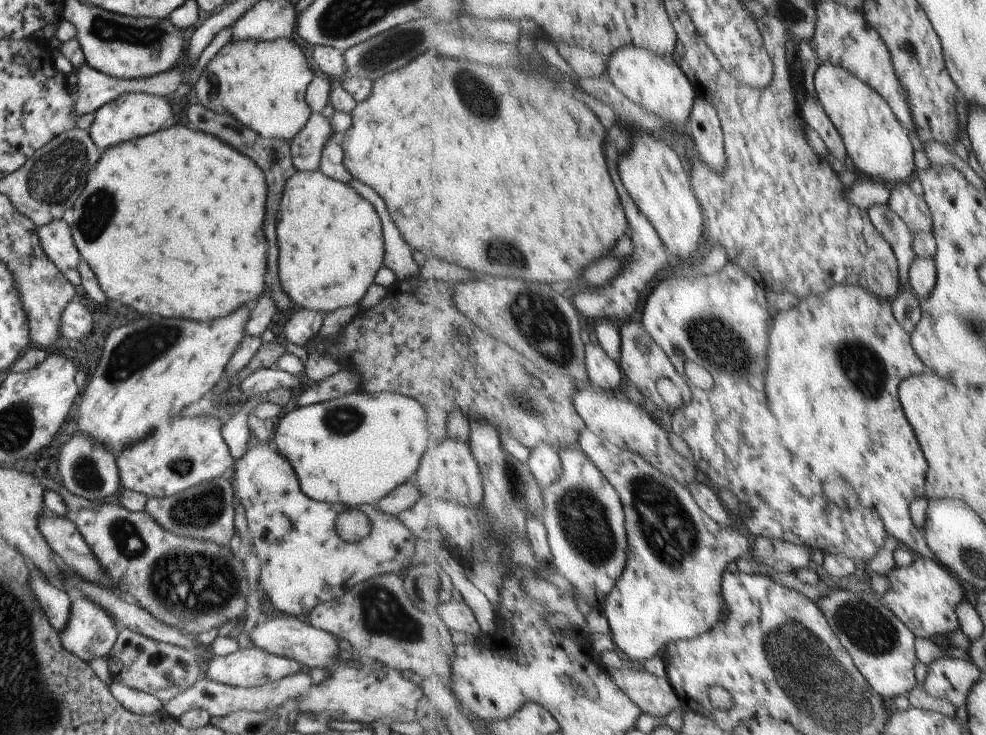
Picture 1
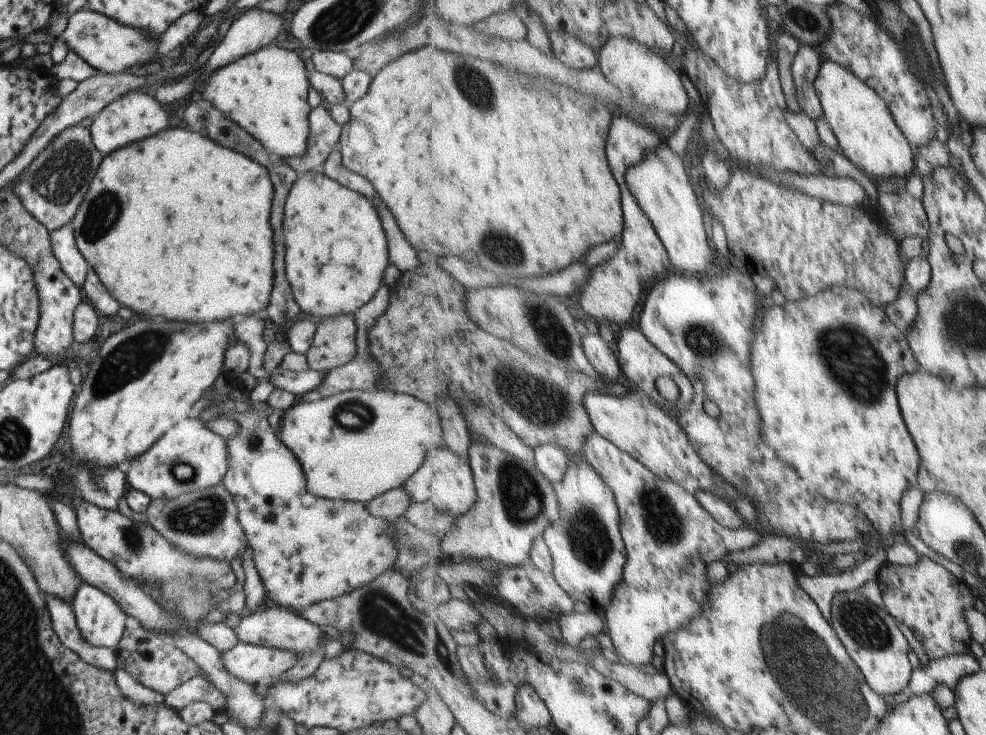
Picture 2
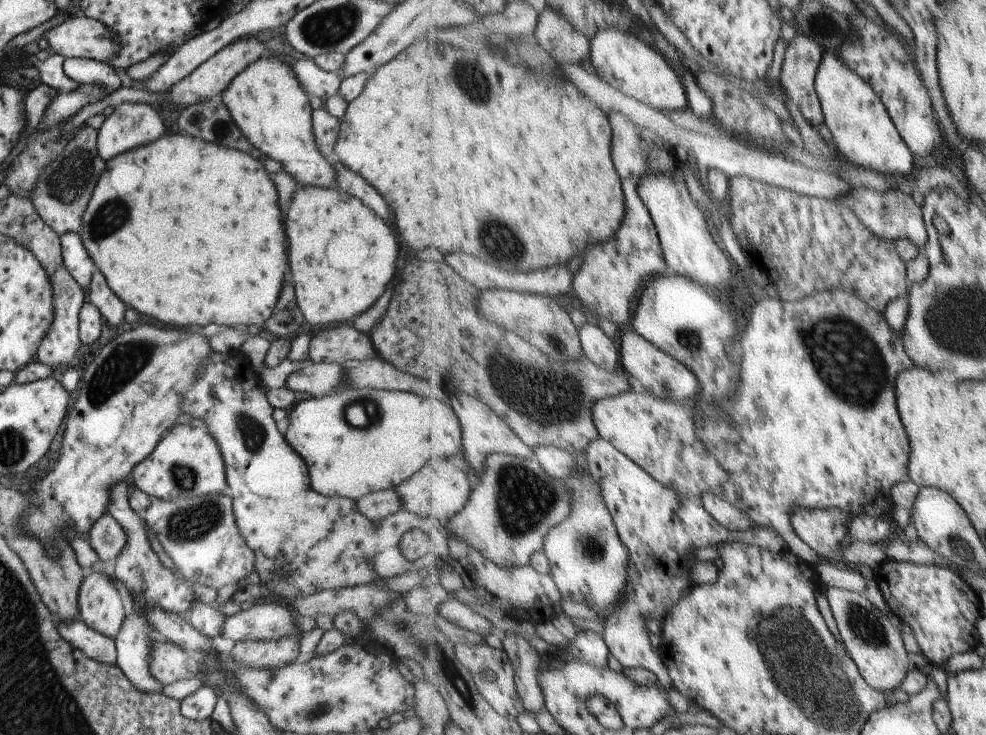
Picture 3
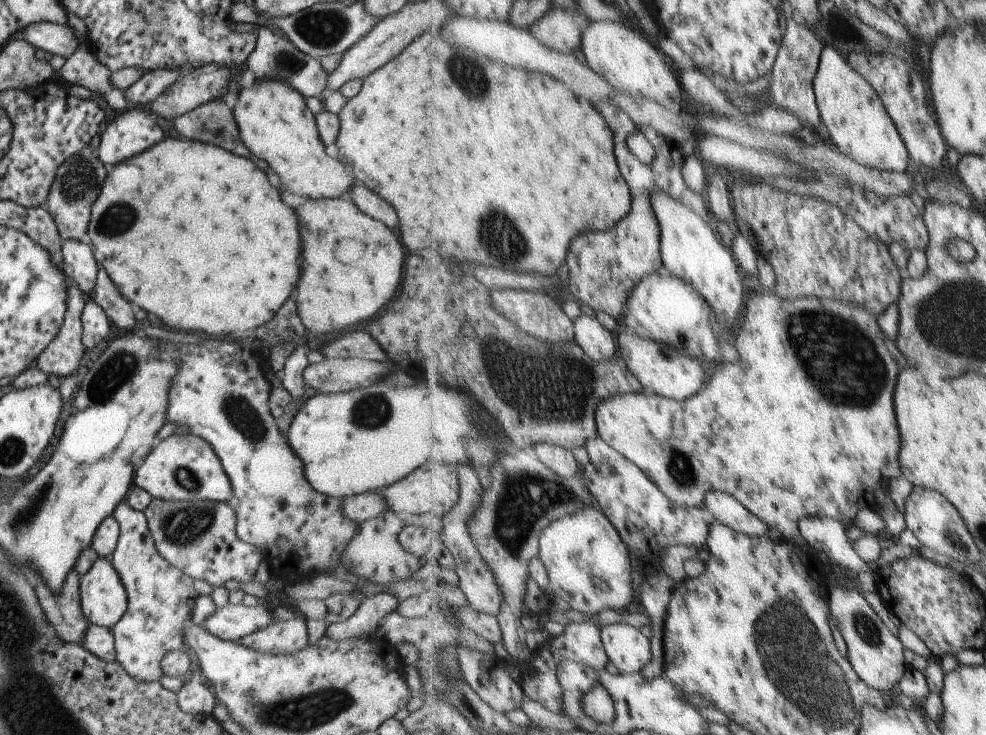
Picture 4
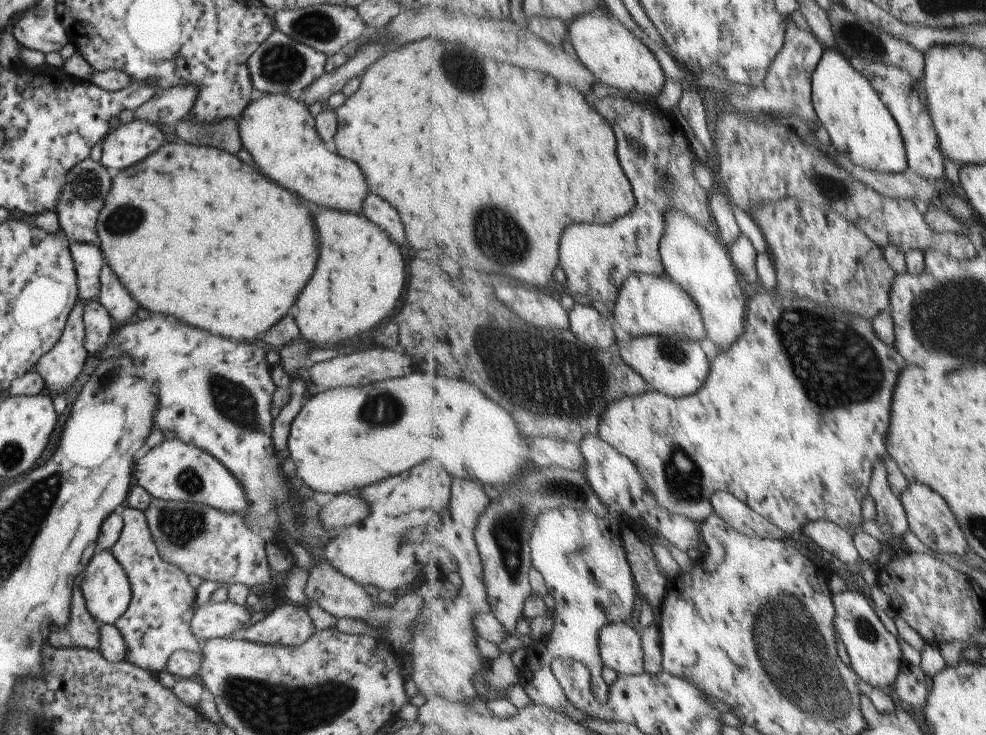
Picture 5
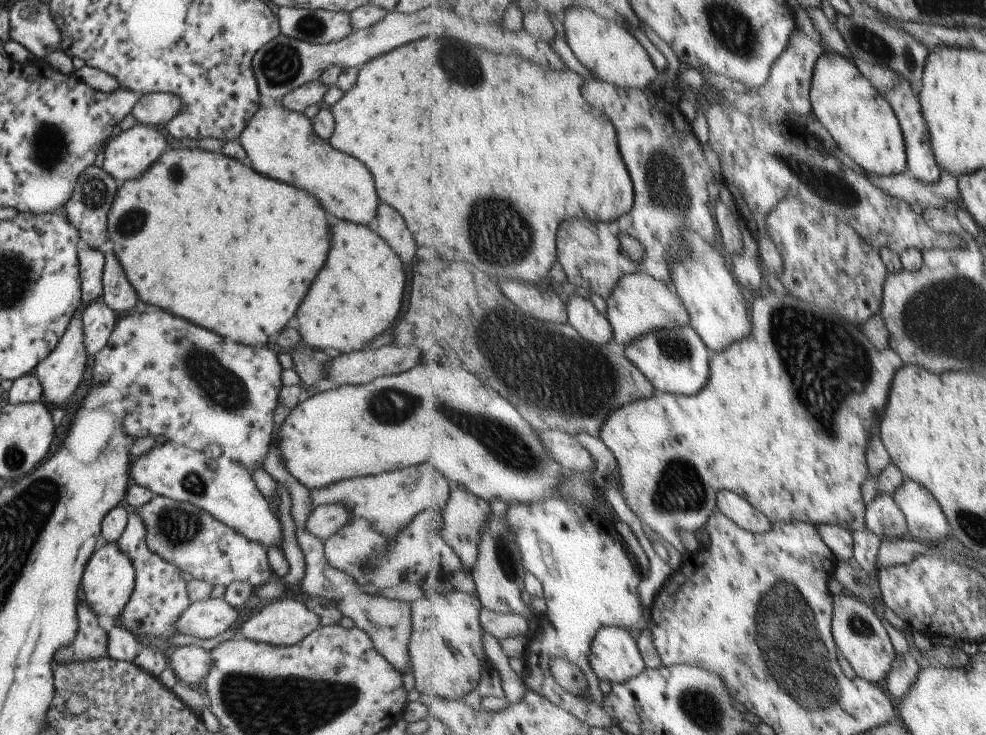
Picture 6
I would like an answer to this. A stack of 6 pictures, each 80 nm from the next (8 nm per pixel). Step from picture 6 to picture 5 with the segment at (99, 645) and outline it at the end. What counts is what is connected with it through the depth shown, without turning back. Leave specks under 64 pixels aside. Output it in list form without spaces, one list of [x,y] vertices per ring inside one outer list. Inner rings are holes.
[[[71,588],[69,620],[63,628],[49,628],[49,646],[53,648],[83,648],[96,650],[99,646],[99,625],[85,609],[85,600],[80,588]]]

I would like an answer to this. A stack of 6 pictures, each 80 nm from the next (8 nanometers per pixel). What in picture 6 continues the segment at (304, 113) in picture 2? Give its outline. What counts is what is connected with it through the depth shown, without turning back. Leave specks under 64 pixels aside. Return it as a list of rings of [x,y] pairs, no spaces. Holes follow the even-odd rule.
[[[279,101],[273,106],[257,108],[239,136],[247,160],[255,172],[295,188],[303,188],[307,194],[311,192],[327,216],[367,224],[375,216],[377,200],[369,172],[357,160],[335,152],[327,141],[319,139],[313,133],[309,120],[301,112],[289,112]]]

